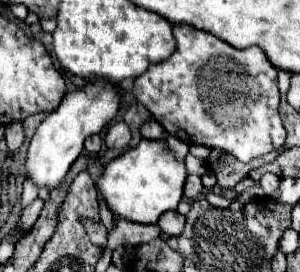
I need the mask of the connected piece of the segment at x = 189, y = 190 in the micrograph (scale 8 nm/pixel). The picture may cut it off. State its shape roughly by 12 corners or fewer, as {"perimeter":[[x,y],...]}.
{"perimeter":[[188,175],[184,185],[184,199],[200,197],[202,187],[198,175]]}

